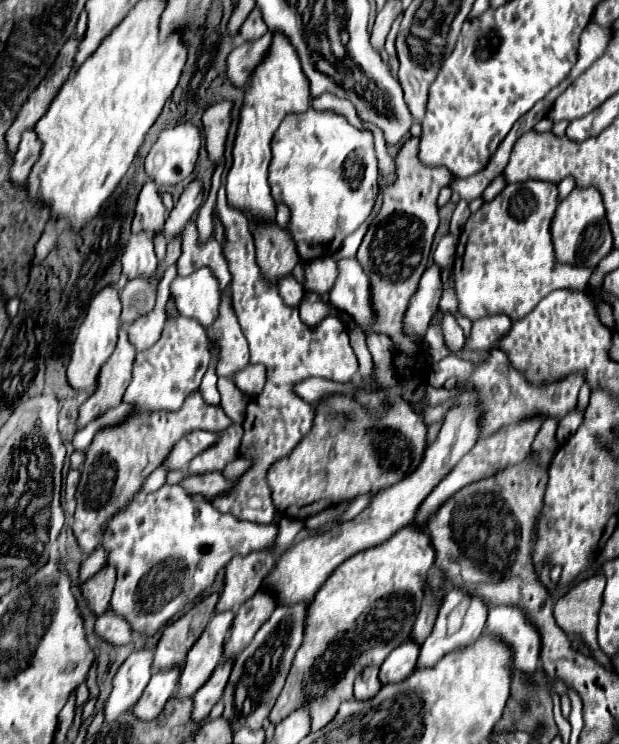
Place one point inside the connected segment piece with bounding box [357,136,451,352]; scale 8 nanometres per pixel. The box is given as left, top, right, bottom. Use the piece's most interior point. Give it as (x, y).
(394, 253)

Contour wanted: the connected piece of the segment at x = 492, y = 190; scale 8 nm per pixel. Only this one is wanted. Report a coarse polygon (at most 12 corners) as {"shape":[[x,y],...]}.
{"shape":[[503,176],[487,186],[483,192],[483,200],[495,198],[503,188]]}

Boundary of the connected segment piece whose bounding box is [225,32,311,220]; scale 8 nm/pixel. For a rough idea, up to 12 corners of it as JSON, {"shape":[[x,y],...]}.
{"shape":[[273,32],[239,110],[229,204],[275,218],[271,138],[311,104],[287,36]]}

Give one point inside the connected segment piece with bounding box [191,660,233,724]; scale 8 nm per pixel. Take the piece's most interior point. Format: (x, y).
(209, 694)

